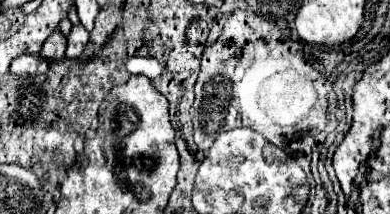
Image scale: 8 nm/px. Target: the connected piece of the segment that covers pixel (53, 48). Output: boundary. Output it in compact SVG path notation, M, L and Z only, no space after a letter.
M56 29L44 43L40 55L42 57L48 57L48 59L56 59L56 57L64 57L64 51L66 51L66 37Z

